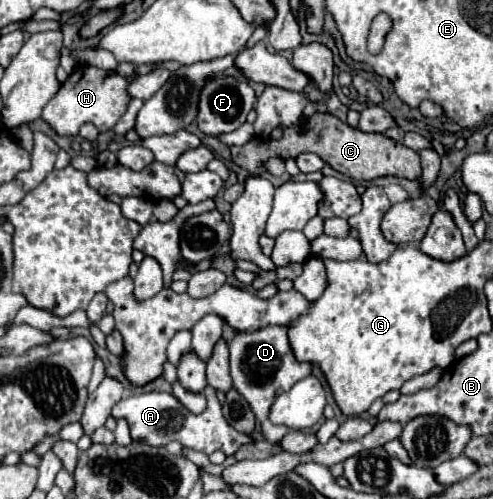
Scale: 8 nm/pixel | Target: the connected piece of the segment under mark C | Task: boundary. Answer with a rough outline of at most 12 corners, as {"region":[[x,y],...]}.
{"region":[[329,112],[231,146],[263,174],[273,156],[317,154],[353,180],[421,178],[415,150]]}

